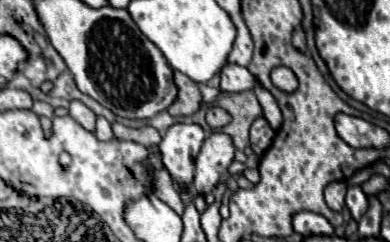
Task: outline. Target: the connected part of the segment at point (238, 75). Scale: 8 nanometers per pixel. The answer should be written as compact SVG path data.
M228 64L228 66L224 66L224 70L220 70L220 88L224 92L252 90L255 84L256 78L244 66Z

